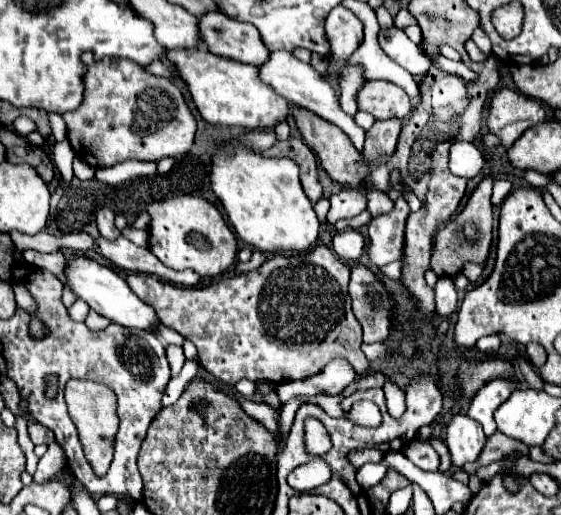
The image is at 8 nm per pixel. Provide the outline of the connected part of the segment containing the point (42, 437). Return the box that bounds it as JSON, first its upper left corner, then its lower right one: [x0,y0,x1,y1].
[29,423,53,445]

